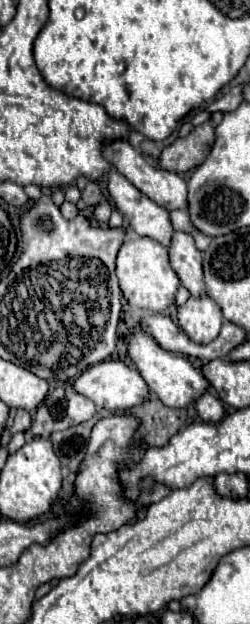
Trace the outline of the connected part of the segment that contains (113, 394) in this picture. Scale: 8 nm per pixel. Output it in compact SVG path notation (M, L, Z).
M105 360L105 362L97 362L97 364L89 366L87 370L81 372L81 376L77 376L73 380L73 388L75 388L75 392L91 398L99 408L105 408L109 412L133 408L133 406L141 404L147 396L151 396L151 392L147 388L147 384L143 382L141 374L137 372L137 368L131 368L129 364L125 364L121 360Z

